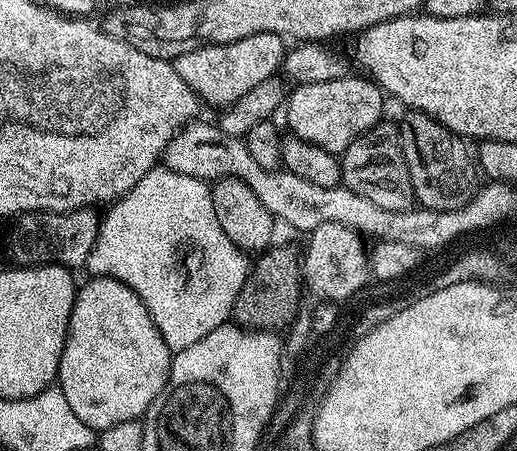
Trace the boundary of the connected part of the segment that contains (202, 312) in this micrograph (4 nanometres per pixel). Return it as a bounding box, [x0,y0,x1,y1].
[85,166,249,353]

